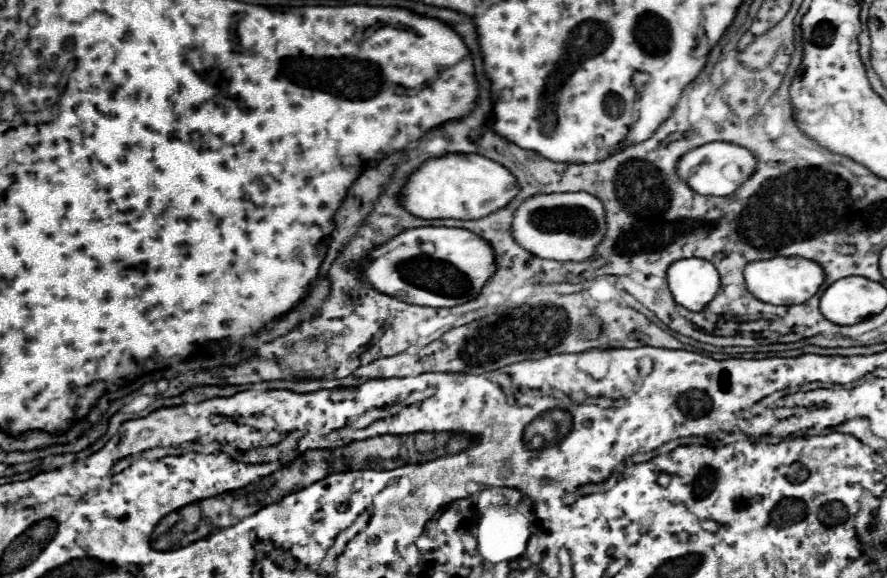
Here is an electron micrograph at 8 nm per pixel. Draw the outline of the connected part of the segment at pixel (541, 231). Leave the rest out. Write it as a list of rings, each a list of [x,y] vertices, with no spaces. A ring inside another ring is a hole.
[[[554,193],[536,195],[524,201],[514,217],[512,235],[514,239],[542,259],[552,261],[574,261],[582,263],[596,255],[596,247],[608,233],[604,205],[590,193]]]

